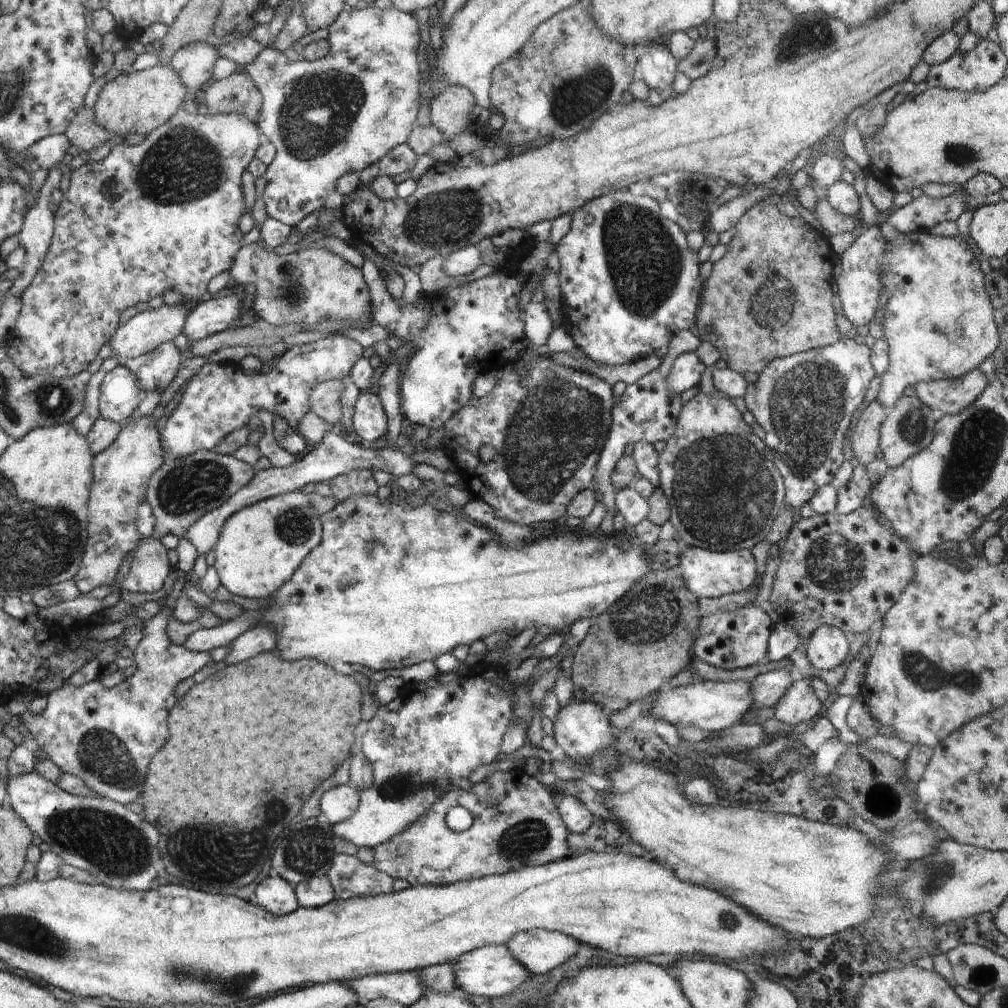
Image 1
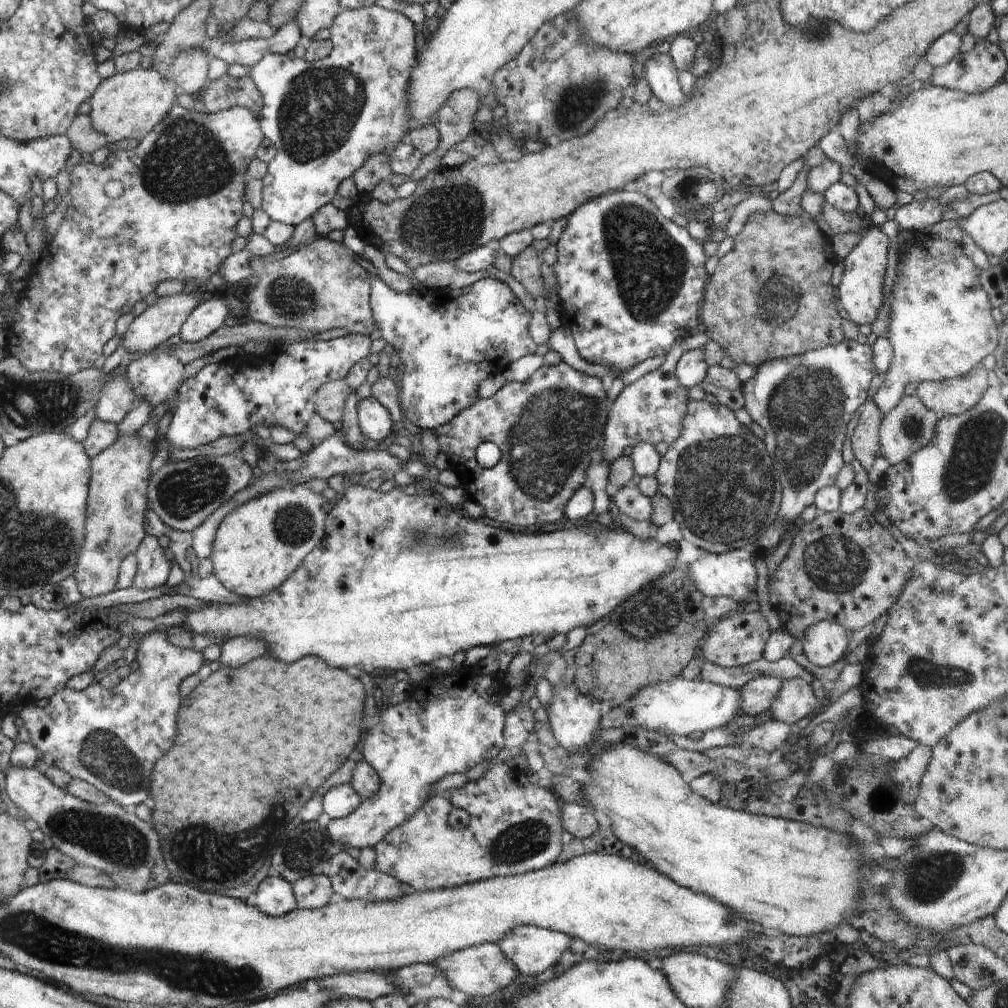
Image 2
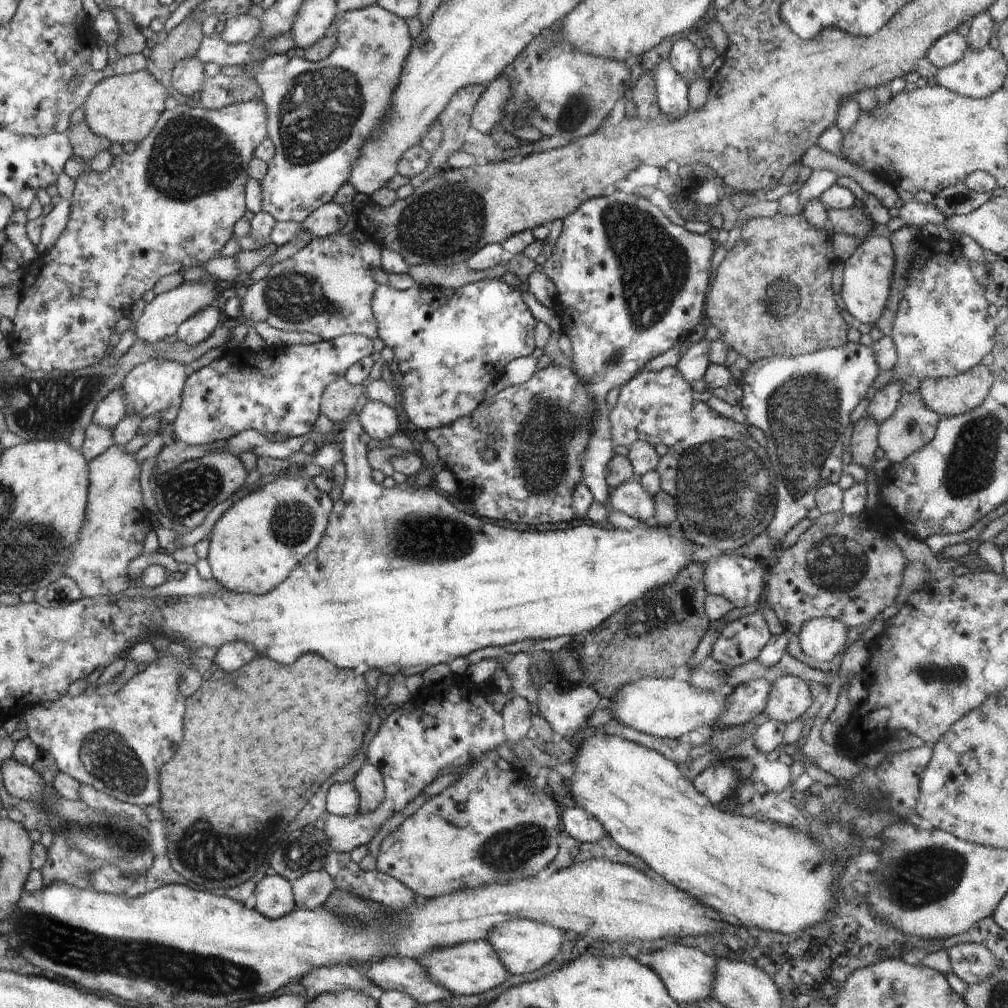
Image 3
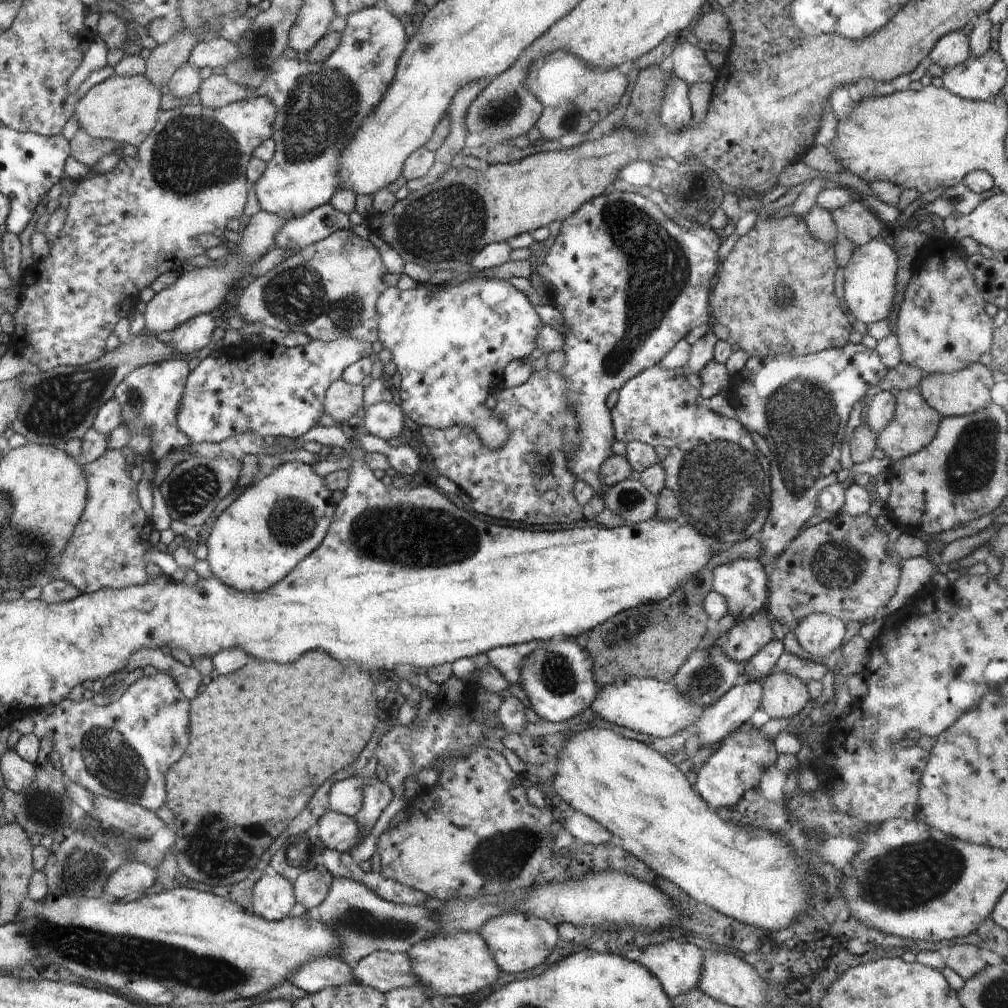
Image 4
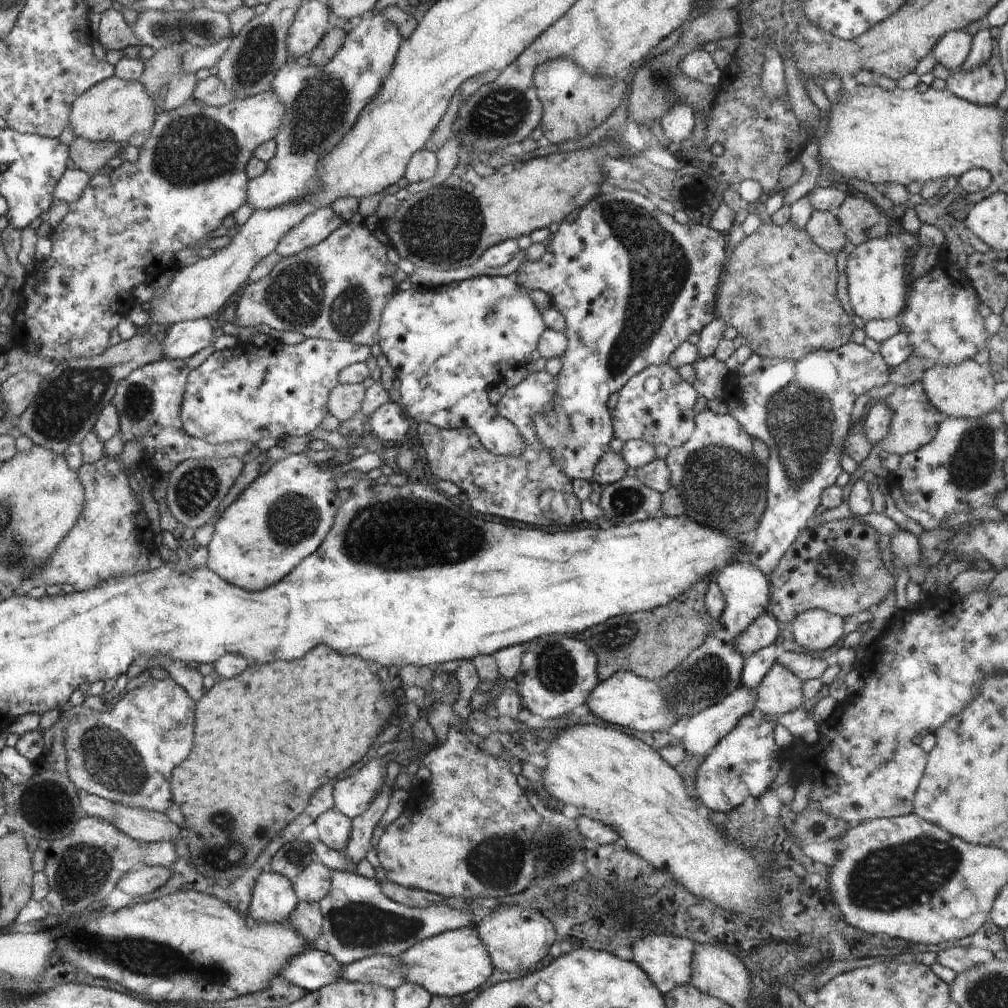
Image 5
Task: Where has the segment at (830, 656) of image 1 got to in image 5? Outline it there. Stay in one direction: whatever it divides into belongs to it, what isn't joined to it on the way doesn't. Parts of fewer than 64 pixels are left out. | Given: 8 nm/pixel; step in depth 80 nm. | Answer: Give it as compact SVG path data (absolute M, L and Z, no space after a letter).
M808 609L797 614L790 625L794 640L803 650L820 652L844 637L844 621L841 616L822 609Z

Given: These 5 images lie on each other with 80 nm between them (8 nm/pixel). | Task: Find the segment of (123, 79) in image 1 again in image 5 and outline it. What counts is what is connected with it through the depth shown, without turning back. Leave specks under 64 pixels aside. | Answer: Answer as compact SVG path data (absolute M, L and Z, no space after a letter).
M112 75L82 94L72 106L70 126L76 137L89 141L114 141L136 148L144 146L153 132L152 94L139 81L122 80Z

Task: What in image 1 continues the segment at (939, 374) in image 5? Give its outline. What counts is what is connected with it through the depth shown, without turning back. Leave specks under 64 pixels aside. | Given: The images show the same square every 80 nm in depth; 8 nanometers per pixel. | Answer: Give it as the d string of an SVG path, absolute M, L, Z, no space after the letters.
M979 368L958 379L940 379L917 383L917 398L938 415L958 415L972 404L989 383Z

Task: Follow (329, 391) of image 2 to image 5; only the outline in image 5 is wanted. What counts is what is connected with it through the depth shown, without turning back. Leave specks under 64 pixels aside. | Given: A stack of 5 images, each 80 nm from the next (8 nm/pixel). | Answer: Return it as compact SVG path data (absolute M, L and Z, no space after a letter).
M341 382L329 396L330 414L340 422L348 420L361 410L367 388L360 384Z

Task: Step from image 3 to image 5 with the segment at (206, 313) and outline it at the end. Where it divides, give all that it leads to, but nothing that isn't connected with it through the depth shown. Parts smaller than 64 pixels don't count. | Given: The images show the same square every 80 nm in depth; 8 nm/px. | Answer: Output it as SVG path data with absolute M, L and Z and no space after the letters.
M194 319L172 323L160 344L164 348L166 359L186 360L208 344L212 345L212 340L214 332L208 324L208 319Z

